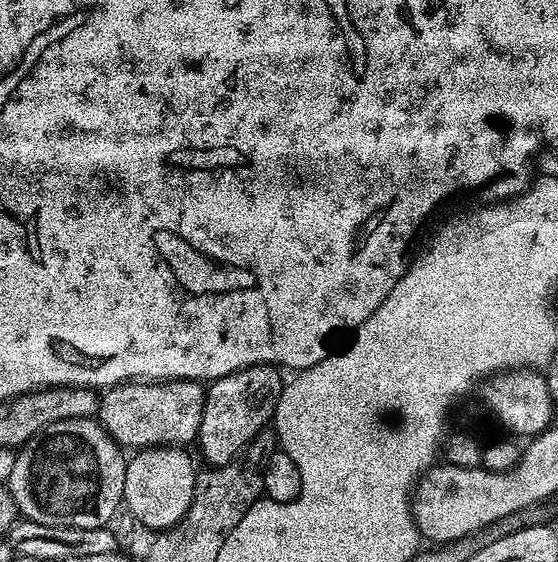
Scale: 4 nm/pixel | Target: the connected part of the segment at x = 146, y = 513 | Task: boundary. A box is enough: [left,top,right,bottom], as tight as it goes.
[122,446,196,532]

